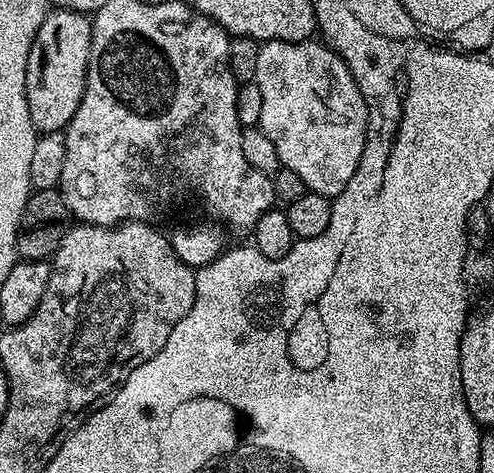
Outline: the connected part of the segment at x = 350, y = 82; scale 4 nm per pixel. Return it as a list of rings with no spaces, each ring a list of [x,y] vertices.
[[[320,40],[264,42],[258,52],[256,83],[258,92],[262,92],[259,127],[270,136],[270,140],[274,140],[281,167],[302,176],[311,193],[335,198],[346,184],[350,184],[358,160],[362,160],[368,135],[368,105],[348,65],[331,46]]]

